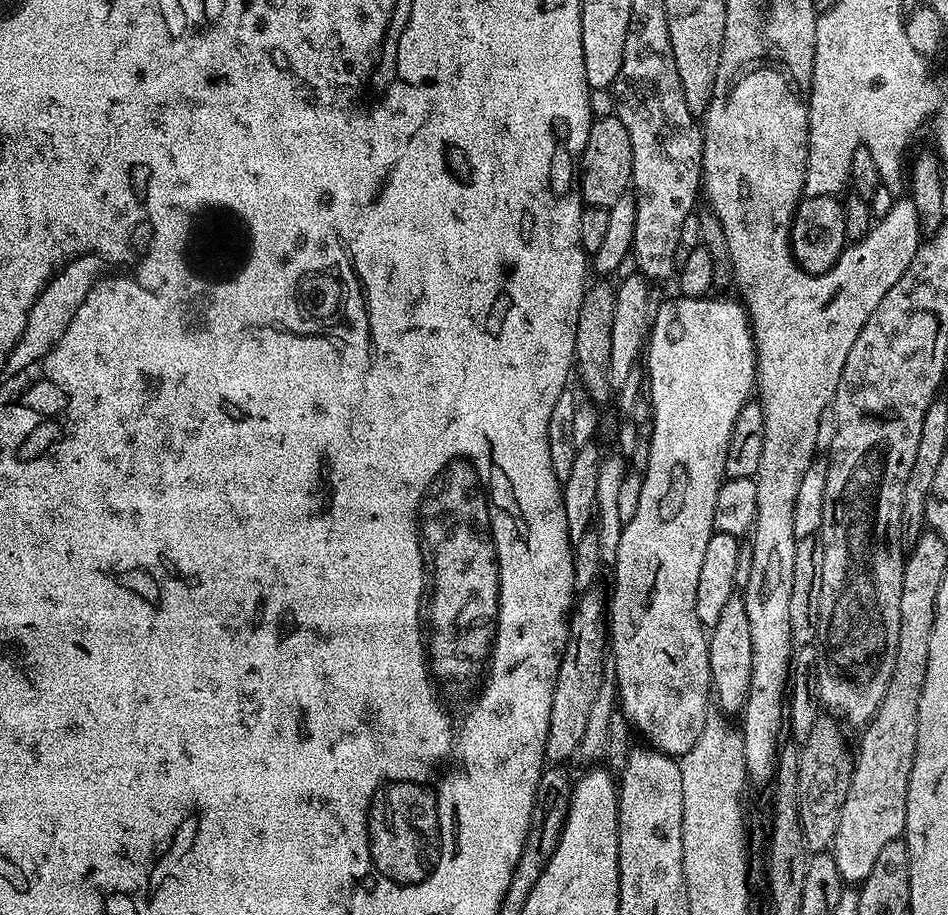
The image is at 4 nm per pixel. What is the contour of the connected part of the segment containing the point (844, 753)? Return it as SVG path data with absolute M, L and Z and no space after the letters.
M832 718L817 719L814 730L810 730L810 738L802 741L799 749L800 769L798 770L798 794L800 795L800 830L804 839L805 849L812 854L820 854L831 849L832 839L836 833L836 823L842 810L842 802L846 802L846 794L850 786L852 769L854 767L854 756L850 751L850 744L844 741L840 733L841 725Z

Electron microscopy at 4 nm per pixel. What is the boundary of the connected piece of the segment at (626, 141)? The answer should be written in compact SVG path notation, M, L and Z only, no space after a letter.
M615 114L593 119L590 126L590 138L586 138L586 146L578 157L578 187L580 199L585 205L607 210L618 202L618 198L629 195L632 182L632 151L630 150L630 134L626 134L626 126Z

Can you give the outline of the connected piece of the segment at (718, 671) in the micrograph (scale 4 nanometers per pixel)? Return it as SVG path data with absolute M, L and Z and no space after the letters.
M734 594L718 617L718 622L710 629L708 636L708 661L712 675L711 695L720 705L719 711L743 713L748 703L748 691L752 681L752 659L754 646L750 642L750 618L746 615L743 595Z

